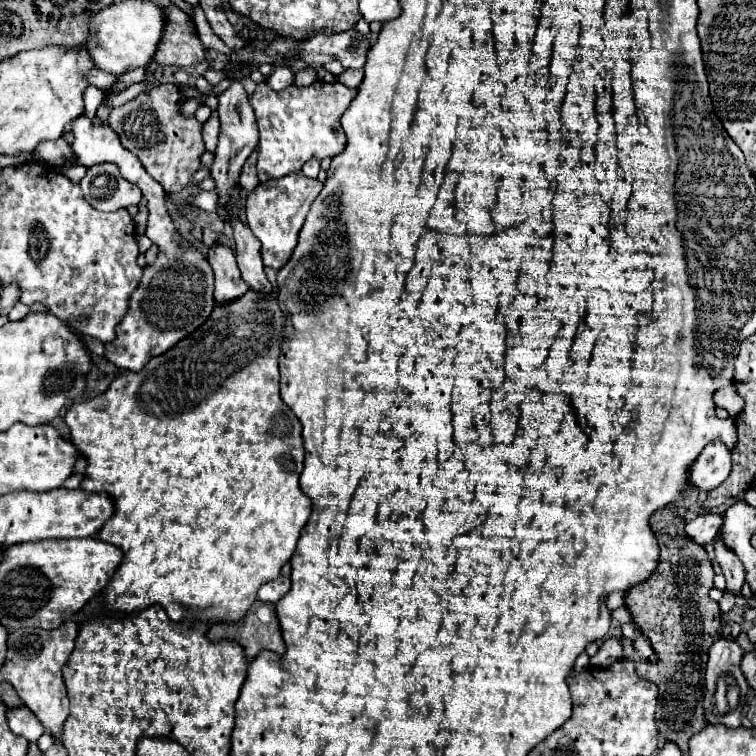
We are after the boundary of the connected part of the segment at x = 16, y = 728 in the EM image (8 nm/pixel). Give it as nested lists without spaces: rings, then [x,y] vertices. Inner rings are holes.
[[[24,706],[8,708],[6,718],[8,718],[8,728],[16,736],[24,736],[28,742],[36,742],[44,734],[44,728],[38,722],[38,718],[30,710],[24,710]]]

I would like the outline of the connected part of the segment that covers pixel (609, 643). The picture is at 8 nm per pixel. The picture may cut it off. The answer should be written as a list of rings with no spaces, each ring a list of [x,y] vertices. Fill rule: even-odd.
[[[610,638],[610,640],[606,640],[606,642],[598,648],[598,652],[590,658],[590,666],[594,666],[594,668],[604,668],[604,666],[610,666],[612,662],[616,662],[616,660],[620,660],[620,658],[622,658],[622,646],[620,646],[618,638]]]

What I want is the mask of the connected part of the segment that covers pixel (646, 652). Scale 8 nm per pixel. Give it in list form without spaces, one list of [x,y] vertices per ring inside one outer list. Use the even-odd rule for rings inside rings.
[[[638,636],[638,638],[634,640],[634,650],[636,650],[638,654],[642,654],[644,658],[650,658],[650,656],[654,654],[654,650],[652,650],[648,638],[644,638],[644,636]]]

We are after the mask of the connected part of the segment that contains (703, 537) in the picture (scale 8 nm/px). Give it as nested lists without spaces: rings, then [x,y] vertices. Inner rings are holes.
[[[708,512],[708,514],[700,514],[692,522],[688,522],[684,530],[692,542],[696,542],[698,546],[706,546],[718,536],[720,526],[722,526],[722,516]]]

